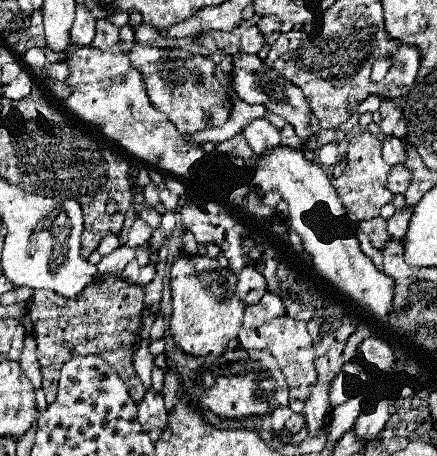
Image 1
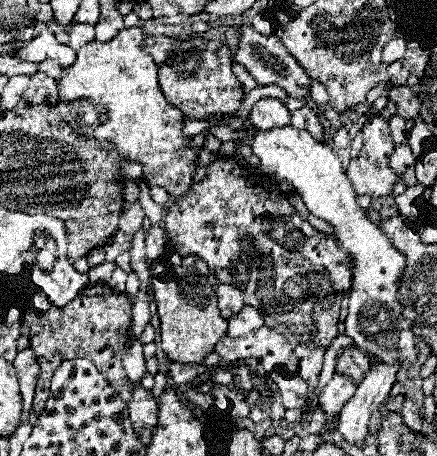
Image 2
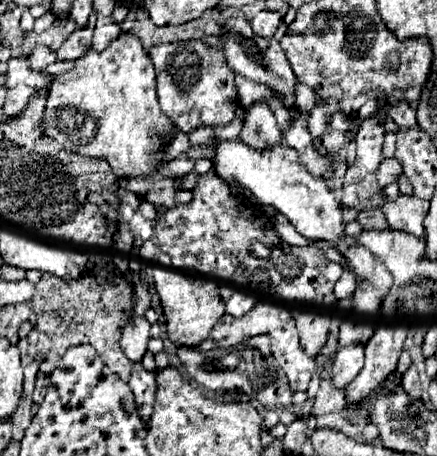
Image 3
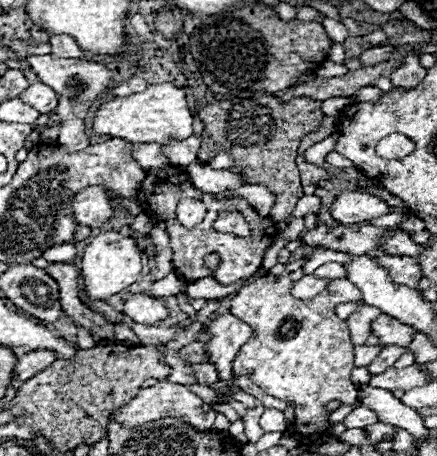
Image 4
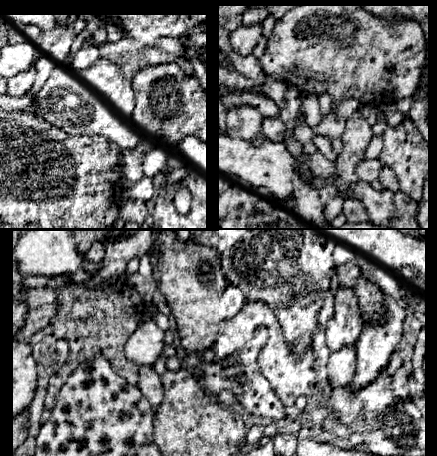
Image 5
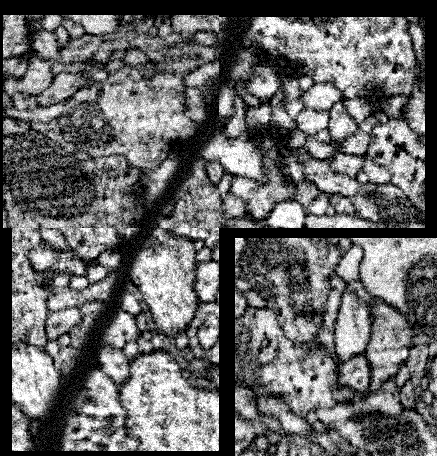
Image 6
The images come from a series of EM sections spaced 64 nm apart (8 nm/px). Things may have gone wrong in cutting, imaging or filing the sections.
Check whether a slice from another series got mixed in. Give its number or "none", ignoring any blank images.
4

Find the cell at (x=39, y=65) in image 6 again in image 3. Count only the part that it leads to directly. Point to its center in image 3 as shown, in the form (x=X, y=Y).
(x=18, y=71)

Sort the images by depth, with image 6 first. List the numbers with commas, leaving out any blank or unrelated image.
6, 5, 3, 2, 1

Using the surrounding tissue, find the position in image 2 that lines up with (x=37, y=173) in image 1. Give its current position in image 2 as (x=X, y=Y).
(x=20, y=193)

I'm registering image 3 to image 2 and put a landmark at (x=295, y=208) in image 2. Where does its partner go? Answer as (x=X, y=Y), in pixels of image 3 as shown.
(x=288, y=234)

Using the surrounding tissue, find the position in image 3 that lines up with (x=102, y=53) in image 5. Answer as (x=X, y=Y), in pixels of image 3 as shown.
(x=120, y=33)

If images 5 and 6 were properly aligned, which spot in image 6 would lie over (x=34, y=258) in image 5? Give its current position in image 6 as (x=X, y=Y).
(x=42, y=267)

